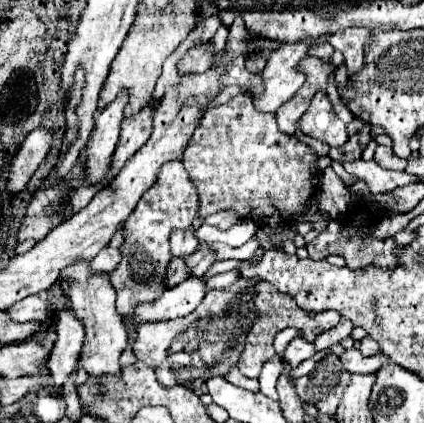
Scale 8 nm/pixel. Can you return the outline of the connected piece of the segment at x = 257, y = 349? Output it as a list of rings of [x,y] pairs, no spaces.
[[[257,283],[255,285],[255,291],[247,297],[241,297],[241,299],[235,299],[233,303],[235,305],[243,305],[243,303],[249,303],[253,301],[253,307],[251,311],[257,313],[257,321],[251,323],[251,327],[247,329],[245,333],[245,349],[243,353],[239,355],[239,361],[237,361],[237,367],[239,371],[245,375],[245,377],[259,377],[261,373],[261,367],[265,361],[269,361],[273,355],[275,355],[275,349],[273,349],[273,337],[285,329],[287,325],[289,327],[297,328],[302,332],[302,337],[308,342],[315,342],[317,335],[321,335],[323,331],[327,329],[333,329],[337,323],[339,323],[339,313],[333,313],[333,311],[325,311],[325,313],[317,313],[315,317],[309,317],[303,309],[297,309],[297,305],[293,305],[293,301],[289,301],[289,297],[285,297],[281,291],[277,291],[275,287],[271,287],[269,283]]]

